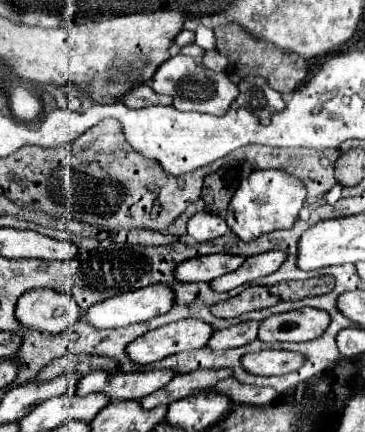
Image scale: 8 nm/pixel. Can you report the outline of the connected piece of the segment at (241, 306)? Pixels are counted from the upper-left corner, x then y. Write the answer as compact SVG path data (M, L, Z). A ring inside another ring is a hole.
M246 287L240 295L226 299L222 303L216 303L212 307L212 315L222 317L222 319L234 319L234 317L240 317L242 313L248 313L254 309L272 307L278 301L280 299L276 295L270 295L266 287Z

